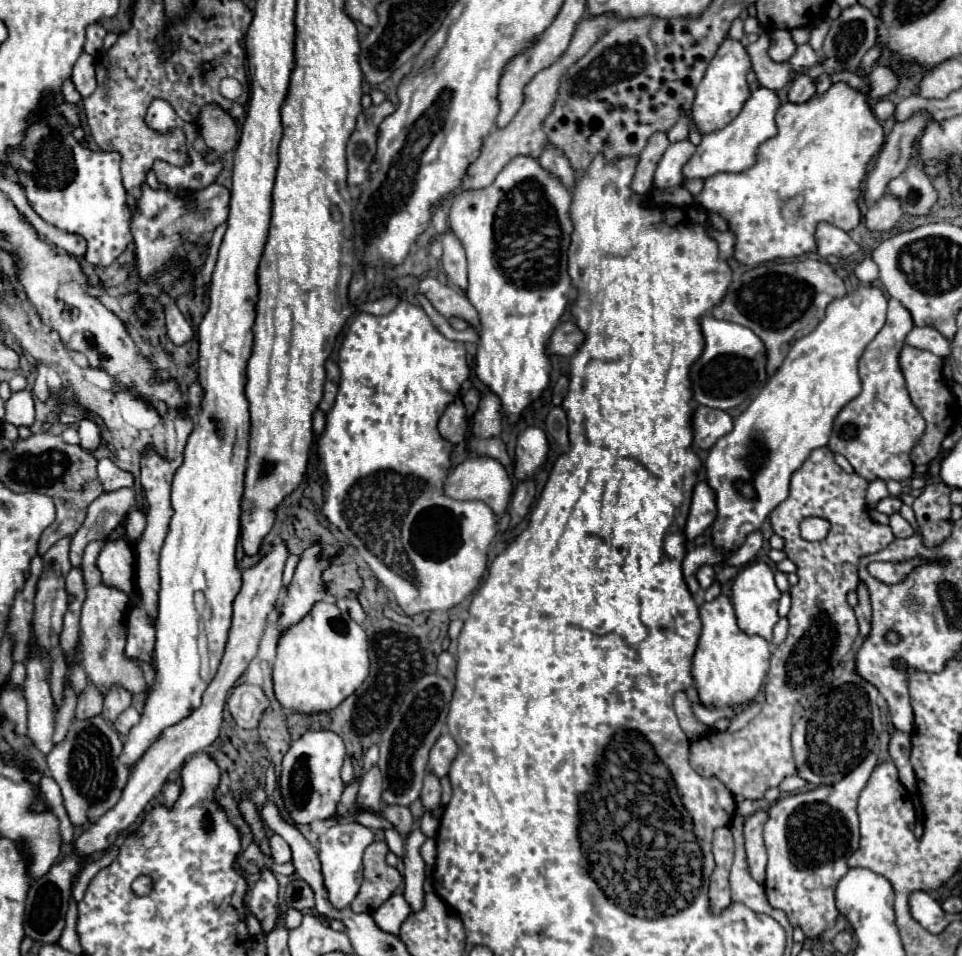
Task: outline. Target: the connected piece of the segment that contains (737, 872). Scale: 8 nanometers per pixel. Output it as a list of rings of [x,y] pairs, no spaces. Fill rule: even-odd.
[[[739,815],[733,817],[731,821],[731,831],[735,837],[735,861],[731,867],[731,901],[733,903],[743,903],[745,907],[749,907],[751,911],[757,913],[765,913],[769,917],[773,917],[777,923],[781,925],[789,925],[789,921],[785,919],[785,913],[779,909],[773,909],[765,897],[763,885],[759,885],[757,881],[753,881],[753,877],[749,875],[747,869],[747,859],[745,859],[745,851],[743,851],[743,833],[741,833],[741,823],[743,819]]]

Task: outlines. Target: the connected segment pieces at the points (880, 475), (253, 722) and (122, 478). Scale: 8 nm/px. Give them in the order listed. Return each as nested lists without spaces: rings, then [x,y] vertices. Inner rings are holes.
[[[889,299],[887,321],[875,339],[865,347],[859,359],[859,377],[863,381],[863,391],[839,411],[833,423],[833,435],[827,445],[829,451],[843,455],[853,465],[855,473],[867,481],[903,481],[903,477],[913,475],[909,453],[921,437],[925,421],[909,399],[897,361],[905,335],[911,329],[913,321],[909,317],[909,311],[897,299]]]
[[[237,685],[227,699],[227,707],[235,719],[235,723],[243,729],[257,727],[259,715],[269,705],[261,687],[255,685]]]
[[[101,459],[97,465],[99,481],[103,481],[105,491],[115,491],[121,487],[133,487],[133,475],[121,471],[111,459]]]

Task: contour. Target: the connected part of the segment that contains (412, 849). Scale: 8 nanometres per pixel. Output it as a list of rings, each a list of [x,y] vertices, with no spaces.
[[[413,829],[411,835],[405,839],[405,855],[403,855],[403,863],[405,863],[405,901],[409,903],[409,907],[413,911],[421,911],[423,909],[423,881],[425,881],[425,861],[419,855],[419,847],[427,837],[419,831]]]

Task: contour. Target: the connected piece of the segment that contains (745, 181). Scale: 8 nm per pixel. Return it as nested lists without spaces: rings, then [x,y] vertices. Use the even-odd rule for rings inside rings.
[[[875,65],[869,75],[871,91],[863,95],[853,91],[845,83],[835,83],[825,95],[815,95],[805,105],[785,103],[777,109],[775,123],[779,133],[765,141],[759,149],[759,159],[753,169],[745,173],[719,173],[717,177],[709,177],[705,181],[703,191],[695,195],[693,203],[707,211],[721,215],[729,229],[735,233],[735,249],[733,257],[743,265],[757,265],[773,259],[793,259],[805,253],[815,251],[815,225],[819,221],[829,221],[835,227],[849,231],[859,223],[859,207],[857,197],[861,195],[861,181],[867,173],[867,163],[881,149],[885,137],[883,129],[869,107],[869,97],[885,97],[897,87],[897,77],[891,69]]]

